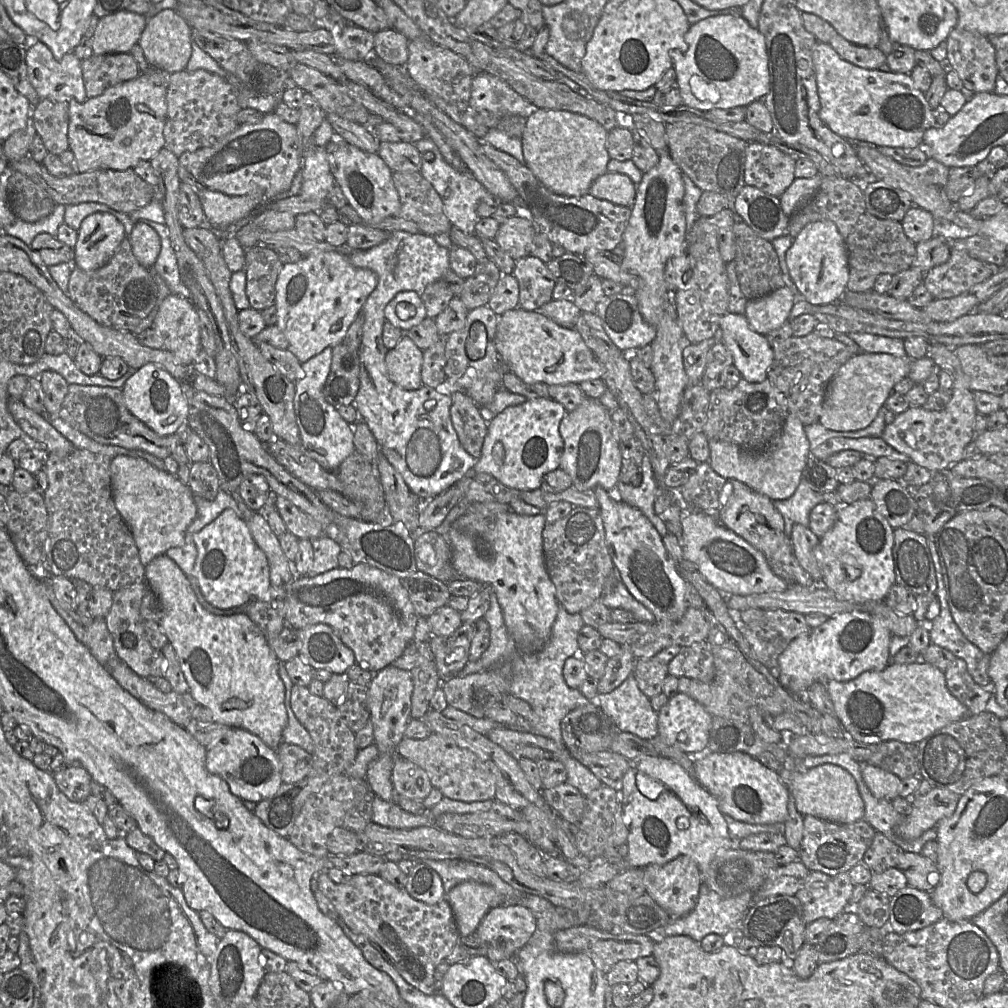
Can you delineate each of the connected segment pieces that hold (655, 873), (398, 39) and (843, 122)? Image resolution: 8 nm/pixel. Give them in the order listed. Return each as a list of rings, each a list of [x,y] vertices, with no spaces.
[[[680,855],[663,865],[649,864],[643,868],[646,892],[672,918],[689,914],[695,908],[702,884],[701,871],[697,863],[687,855]]]
[[[395,29],[375,33],[373,55],[386,63],[404,66],[408,59],[409,39]]]
[[[817,41],[812,48],[812,59],[820,101],[820,119],[836,134],[851,141],[873,146],[917,148],[923,147],[925,132],[935,127],[935,117],[924,93],[914,86],[908,73],[885,69],[870,70],[844,59],[826,43]]]

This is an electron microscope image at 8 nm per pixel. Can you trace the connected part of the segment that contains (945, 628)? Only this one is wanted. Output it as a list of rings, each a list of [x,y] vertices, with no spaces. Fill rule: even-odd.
[[[926,536],[926,539],[936,570],[938,586],[935,596],[940,603],[939,615],[934,620],[926,622],[931,644],[943,647],[953,653],[956,658],[964,660],[968,672],[972,675],[985,654],[964,636],[954,622],[946,598],[940,563],[934,549],[933,536],[929,538]]]

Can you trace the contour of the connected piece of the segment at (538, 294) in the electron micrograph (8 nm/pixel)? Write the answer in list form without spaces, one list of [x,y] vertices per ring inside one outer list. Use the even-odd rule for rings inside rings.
[[[528,255],[515,260],[512,275],[519,284],[519,307],[522,309],[537,311],[553,299],[555,278],[537,257]]]

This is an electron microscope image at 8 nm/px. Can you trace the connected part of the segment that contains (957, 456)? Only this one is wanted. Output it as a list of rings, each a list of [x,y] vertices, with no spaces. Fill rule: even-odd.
[[[932,343],[929,356],[939,369],[947,370],[952,376],[953,388],[948,405],[940,411],[910,406],[905,412],[897,414],[891,424],[886,425],[880,438],[898,452],[909,456],[915,464],[934,472],[949,468],[963,459],[965,447],[975,437],[974,417],[977,410],[973,391],[968,387],[968,378],[962,371],[954,348]]]

